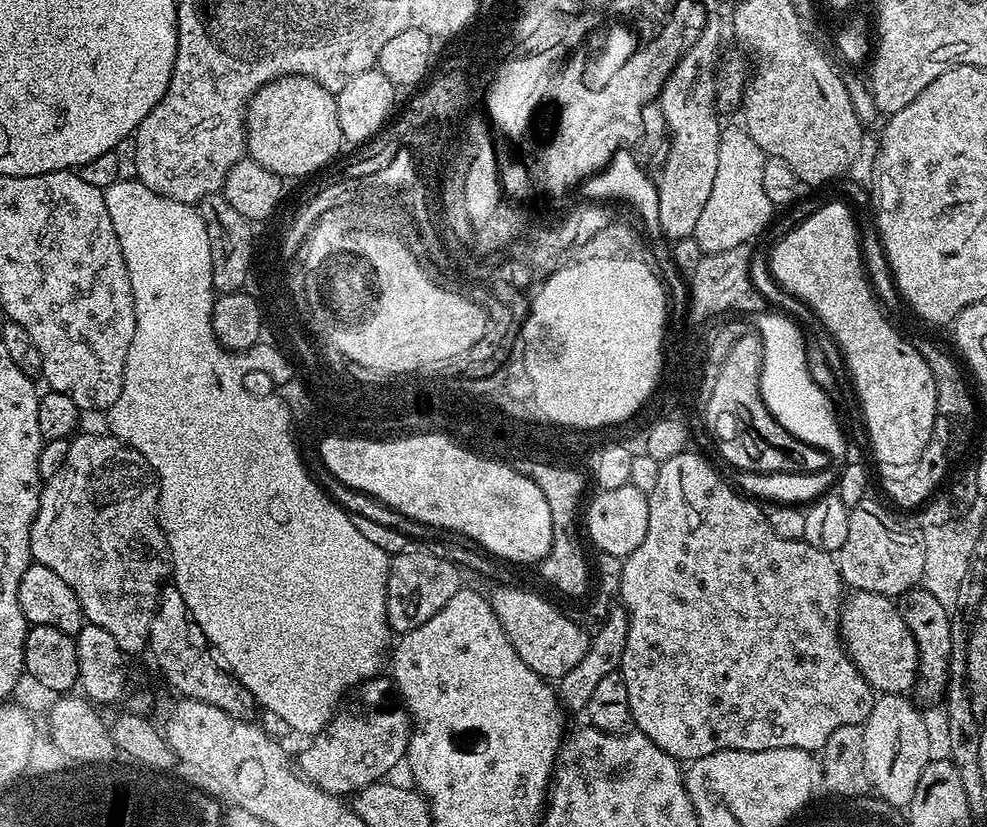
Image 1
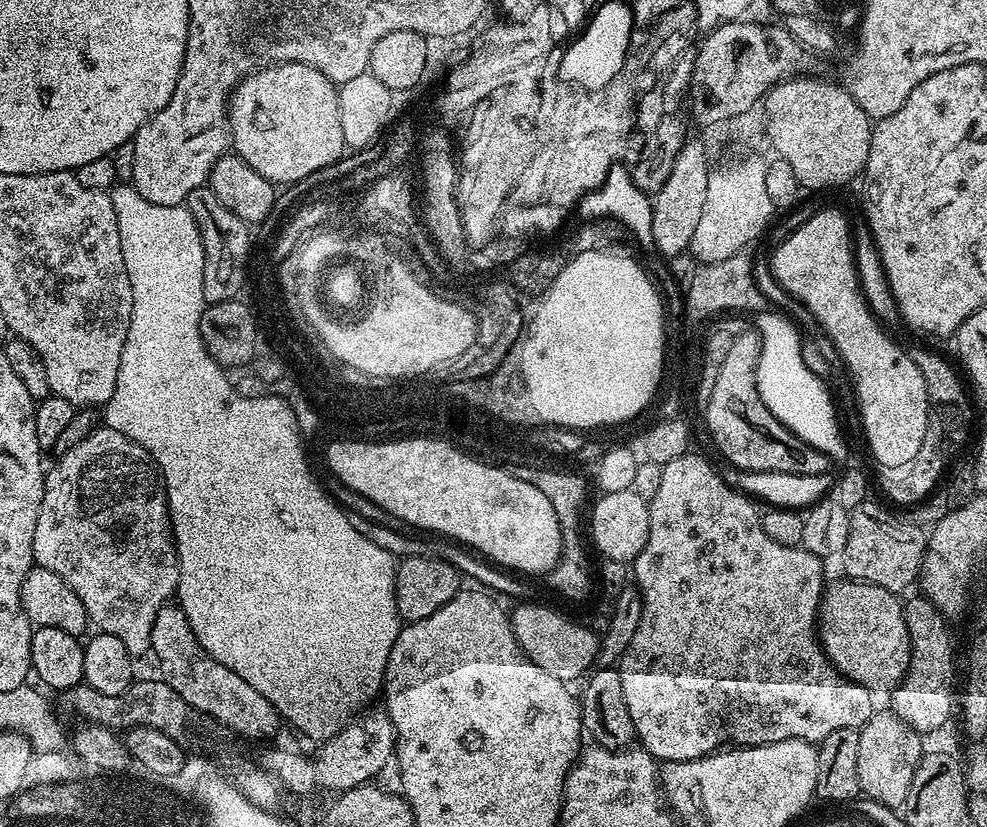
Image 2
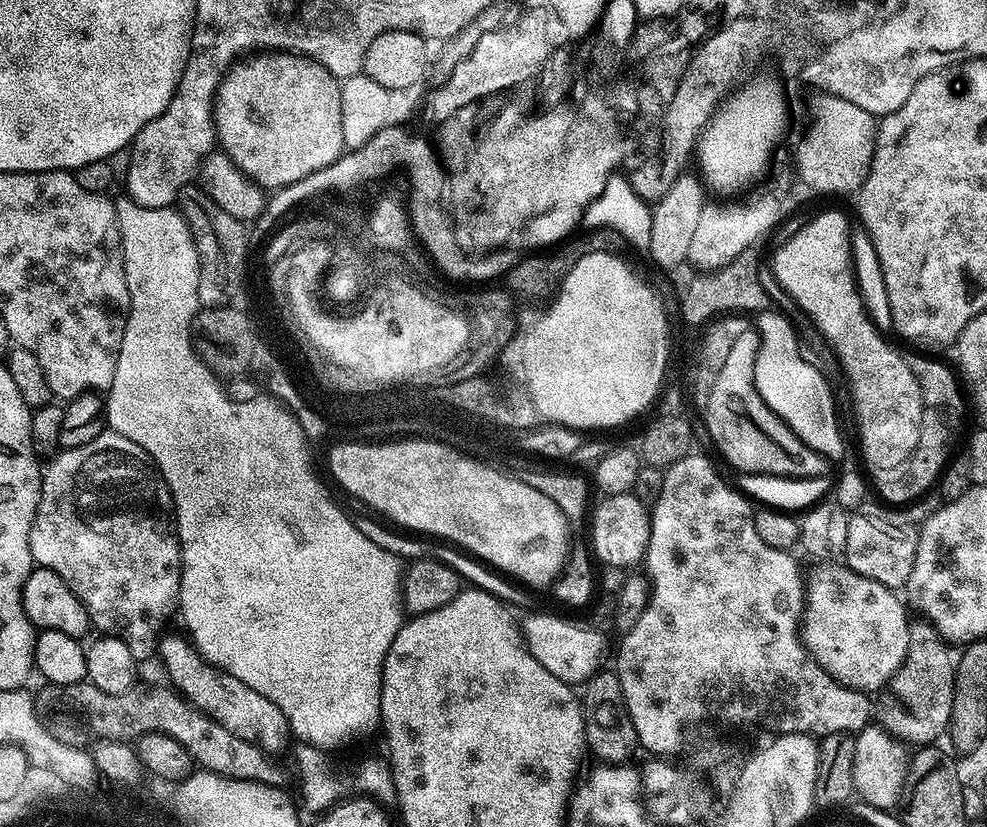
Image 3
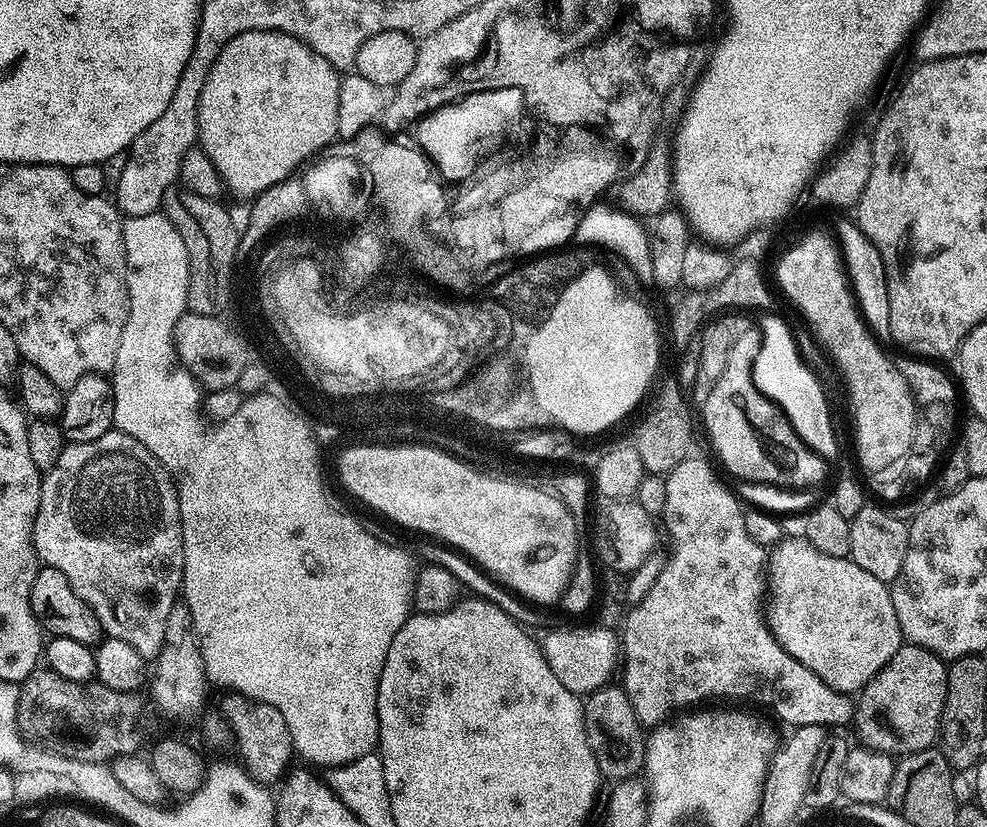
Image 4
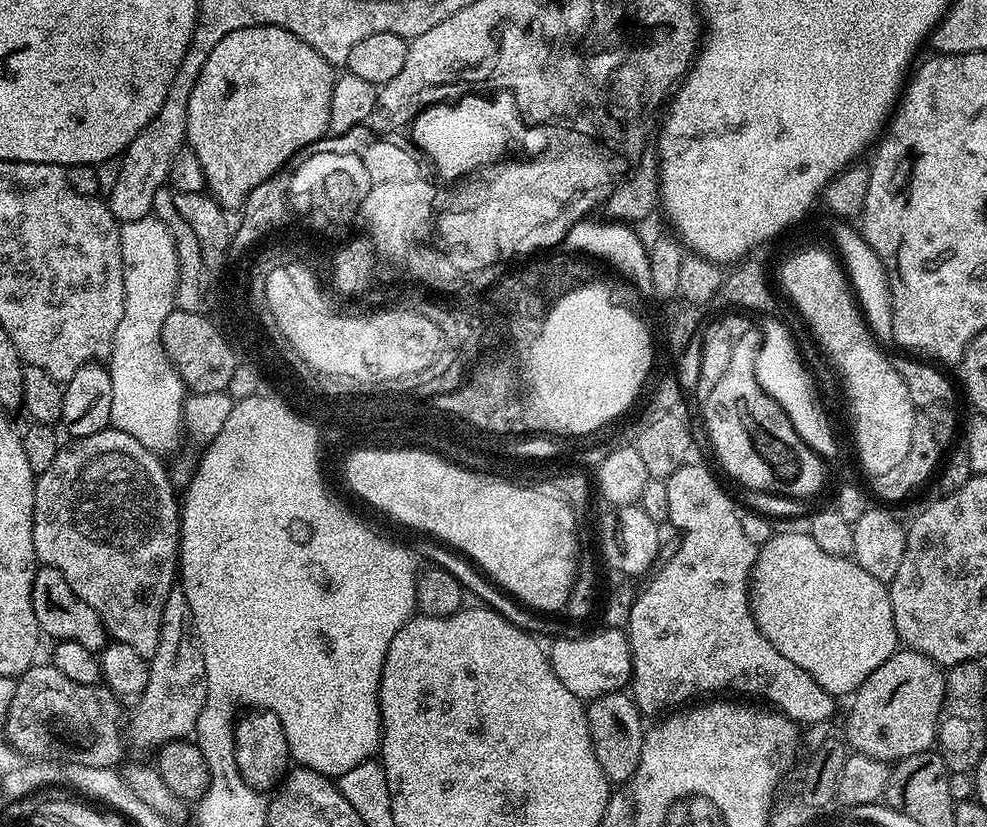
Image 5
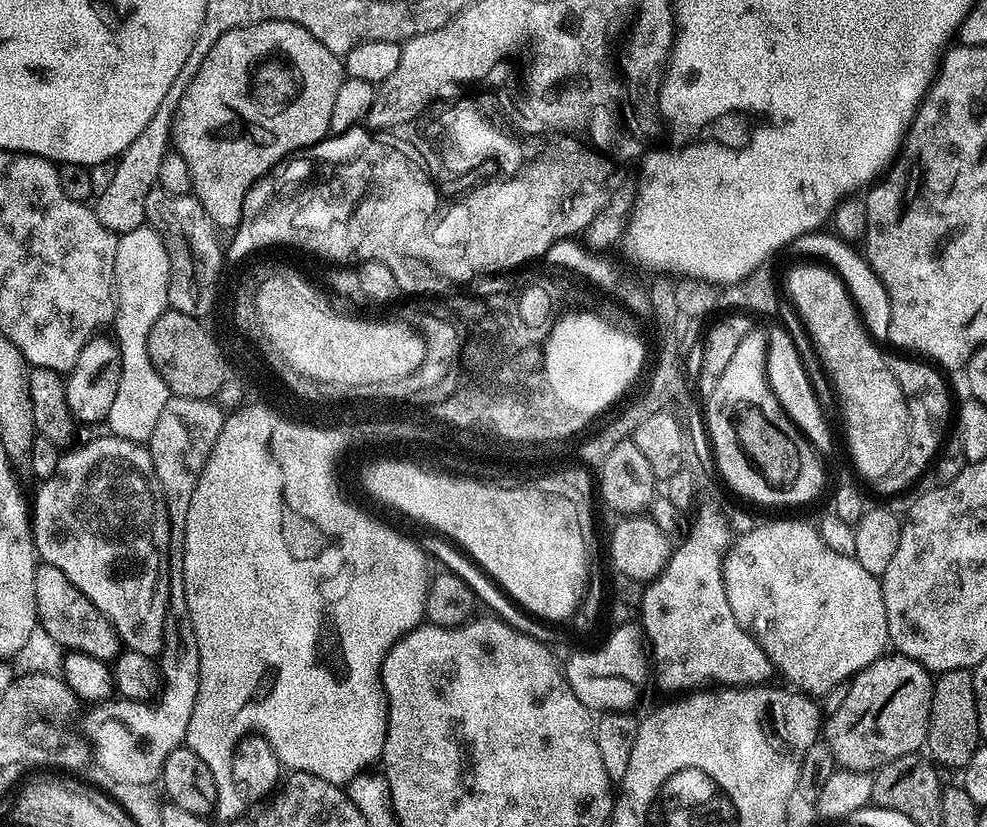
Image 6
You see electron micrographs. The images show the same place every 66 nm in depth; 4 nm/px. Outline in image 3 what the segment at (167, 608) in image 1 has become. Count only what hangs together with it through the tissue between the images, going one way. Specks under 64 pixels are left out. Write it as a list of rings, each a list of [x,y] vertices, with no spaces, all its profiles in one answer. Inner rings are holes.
[[[161,635],[158,645],[158,660],[164,663],[168,671],[167,679],[174,686],[181,687],[181,694],[195,701],[198,711],[204,712],[214,722],[224,726],[232,735],[252,743],[265,754],[280,752],[290,741],[290,729],[286,714],[270,702],[270,698],[262,698],[258,690],[250,690],[246,682],[238,682],[234,674],[226,674],[220,668],[208,663],[191,639],[180,636]]]

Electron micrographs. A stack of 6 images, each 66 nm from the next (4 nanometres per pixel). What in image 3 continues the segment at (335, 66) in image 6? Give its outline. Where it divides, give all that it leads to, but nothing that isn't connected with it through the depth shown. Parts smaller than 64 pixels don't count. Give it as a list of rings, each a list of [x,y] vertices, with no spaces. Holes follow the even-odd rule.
[[[264,50],[249,56],[252,56],[249,60],[241,59],[232,64],[216,90],[212,109],[216,139],[219,151],[225,152],[238,170],[261,188],[277,190],[298,183],[311,172],[330,166],[345,151],[342,138],[341,81],[317,60],[294,52]]]

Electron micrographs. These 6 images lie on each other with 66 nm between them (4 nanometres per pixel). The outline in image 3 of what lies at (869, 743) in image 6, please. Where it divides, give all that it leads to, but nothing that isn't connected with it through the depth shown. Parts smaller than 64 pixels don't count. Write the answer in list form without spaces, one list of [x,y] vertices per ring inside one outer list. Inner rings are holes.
[[[916,623],[908,629],[906,658],[890,681],[890,689],[892,688],[893,694],[900,699],[904,712],[896,712],[893,716],[886,717],[882,720],[882,726],[905,745],[928,746],[939,741],[936,739],[940,735],[945,735],[950,722],[958,656],[953,645],[944,640],[932,624]]]

